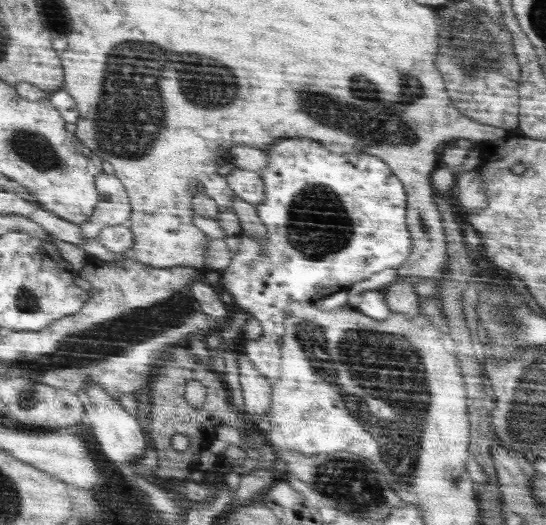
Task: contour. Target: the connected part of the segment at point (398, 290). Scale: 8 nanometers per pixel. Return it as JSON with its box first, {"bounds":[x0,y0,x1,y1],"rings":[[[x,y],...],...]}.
{"bounds":[384,277,422,318],"rings":[[[404,277],[397,279],[390,286],[384,289],[384,299],[388,304],[389,310],[394,314],[402,314],[406,317],[413,318],[420,313],[420,303],[422,298],[416,293],[415,284],[418,280],[422,280],[418,277]]]}

